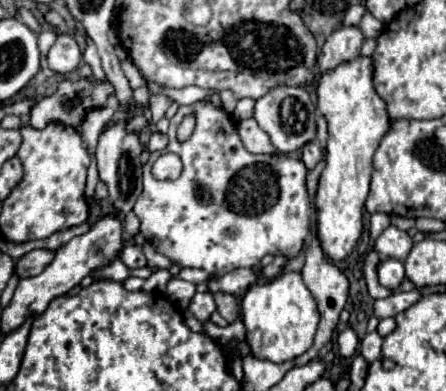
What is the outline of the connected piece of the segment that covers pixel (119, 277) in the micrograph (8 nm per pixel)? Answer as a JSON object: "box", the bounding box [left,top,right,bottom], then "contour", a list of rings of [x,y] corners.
{"box":[95,256,129,282],"contour":[[[115,256],[107,266],[95,270],[95,278],[113,280],[113,282],[125,282],[129,278],[129,268],[121,262],[119,256]]]}

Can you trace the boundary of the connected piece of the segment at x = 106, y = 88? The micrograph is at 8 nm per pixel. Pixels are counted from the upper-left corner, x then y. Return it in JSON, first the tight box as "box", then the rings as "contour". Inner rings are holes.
{"box":[29,78,113,128],"contour":[[[87,78],[63,80],[51,96],[37,100],[29,114],[29,124],[33,128],[45,128],[51,120],[59,120],[77,128],[89,108],[105,104],[109,92],[113,92],[109,82],[91,84]]]}

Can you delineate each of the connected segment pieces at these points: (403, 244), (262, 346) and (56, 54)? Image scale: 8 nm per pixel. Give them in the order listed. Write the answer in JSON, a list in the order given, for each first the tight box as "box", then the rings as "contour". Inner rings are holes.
[{"box":[375,226,413,260],"contour":[[[389,226],[377,240],[375,240],[375,250],[379,254],[383,254],[383,258],[395,258],[395,260],[405,260],[407,254],[411,252],[413,248],[413,238],[395,228],[395,226]]]},{"box":[241,272,319,362],"contour":[[[285,272],[273,280],[253,284],[241,302],[241,320],[247,328],[247,344],[255,358],[271,362],[287,362],[311,348],[319,312],[317,304],[297,272]]]},{"box":[47,34,81,74],"contour":[[[59,34],[47,54],[49,68],[57,74],[67,74],[73,72],[79,66],[79,62],[81,62],[81,52],[75,38],[67,34]]]}]

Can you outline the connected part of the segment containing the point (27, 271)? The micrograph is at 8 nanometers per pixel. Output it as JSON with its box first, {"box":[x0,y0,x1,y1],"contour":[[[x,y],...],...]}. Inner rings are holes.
{"box":[15,250,55,278],"contour":[[[31,250],[29,254],[25,254],[23,258],[17,260],[15,264],[15,272],[19,274],[19,278],[23,276],[37,276],[45,270],[45,266],[49,266],[49,262],[55,258],[53,250]]]}

